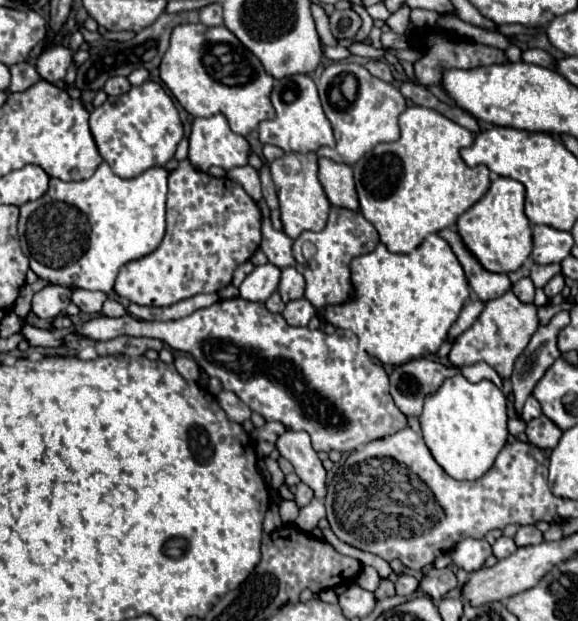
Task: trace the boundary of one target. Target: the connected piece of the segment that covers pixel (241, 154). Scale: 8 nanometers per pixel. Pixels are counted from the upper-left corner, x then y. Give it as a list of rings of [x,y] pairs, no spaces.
[[[223,115],[209,119],[195,119],[189,135],[189,159],[201,169],[223,167],[225,171],[249,163],[251,145],[245,137],[233,133]]]

